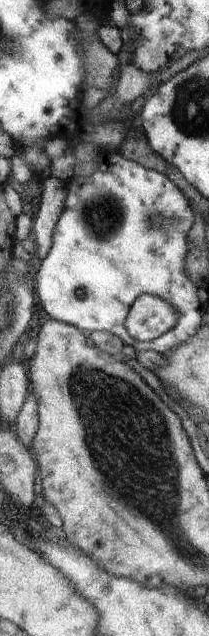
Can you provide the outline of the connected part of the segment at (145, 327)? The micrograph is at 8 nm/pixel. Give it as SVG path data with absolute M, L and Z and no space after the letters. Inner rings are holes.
M144 294L133 305L128 329L141 342L154 342L175 329L179 319L181 313L169 303L169 299Z

